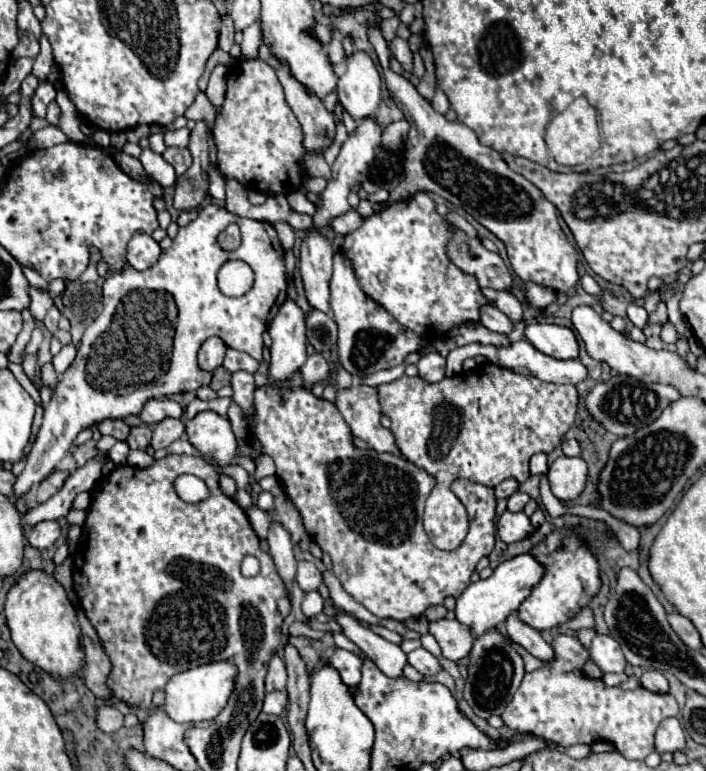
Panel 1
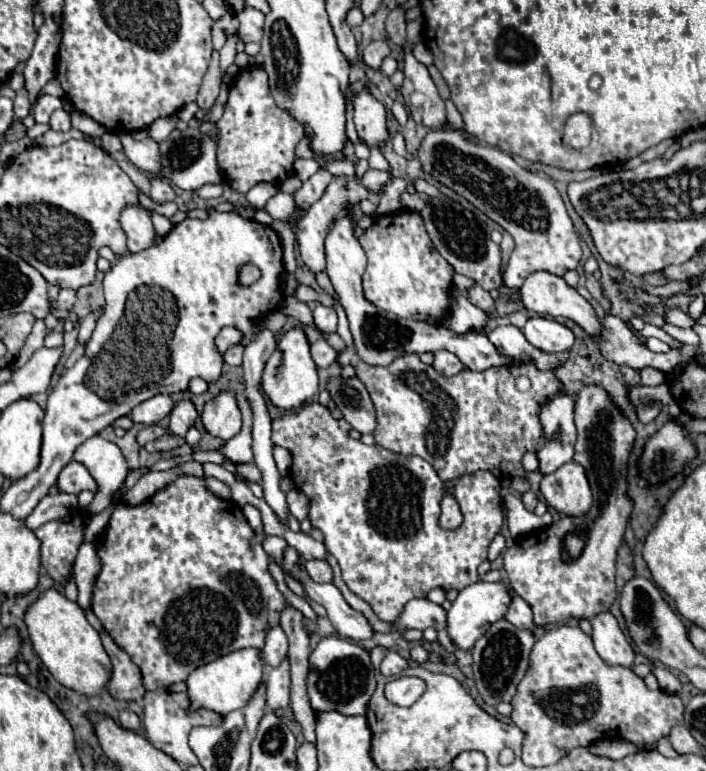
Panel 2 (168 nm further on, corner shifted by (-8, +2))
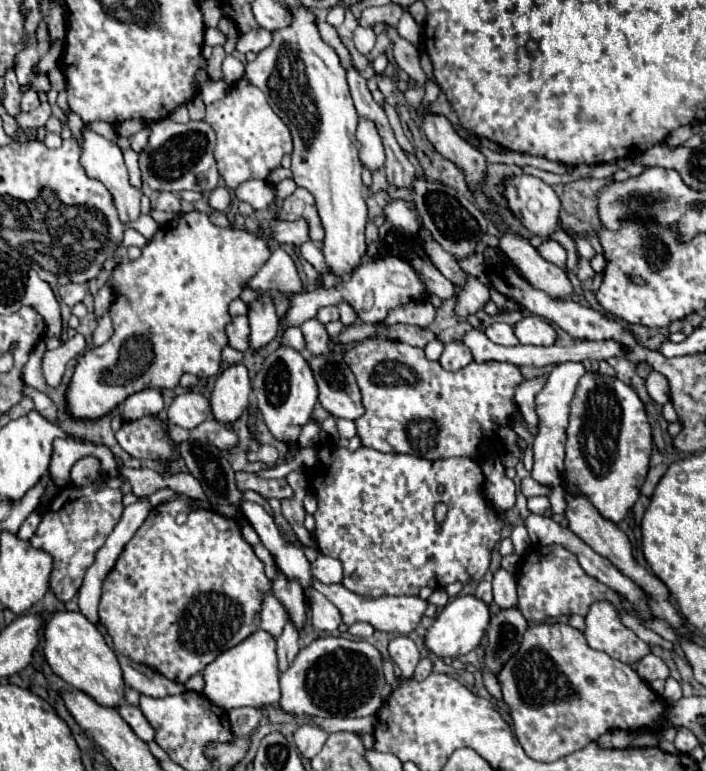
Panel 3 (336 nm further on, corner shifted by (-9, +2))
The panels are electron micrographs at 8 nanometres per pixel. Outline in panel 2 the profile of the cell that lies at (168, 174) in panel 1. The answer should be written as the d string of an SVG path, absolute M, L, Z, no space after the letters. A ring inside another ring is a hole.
M127 132L119 134L123 142L125 156L139 168L153 174L161 174L161 156L159 156L159 144L151 138L145 138L141 142L133 140Z

